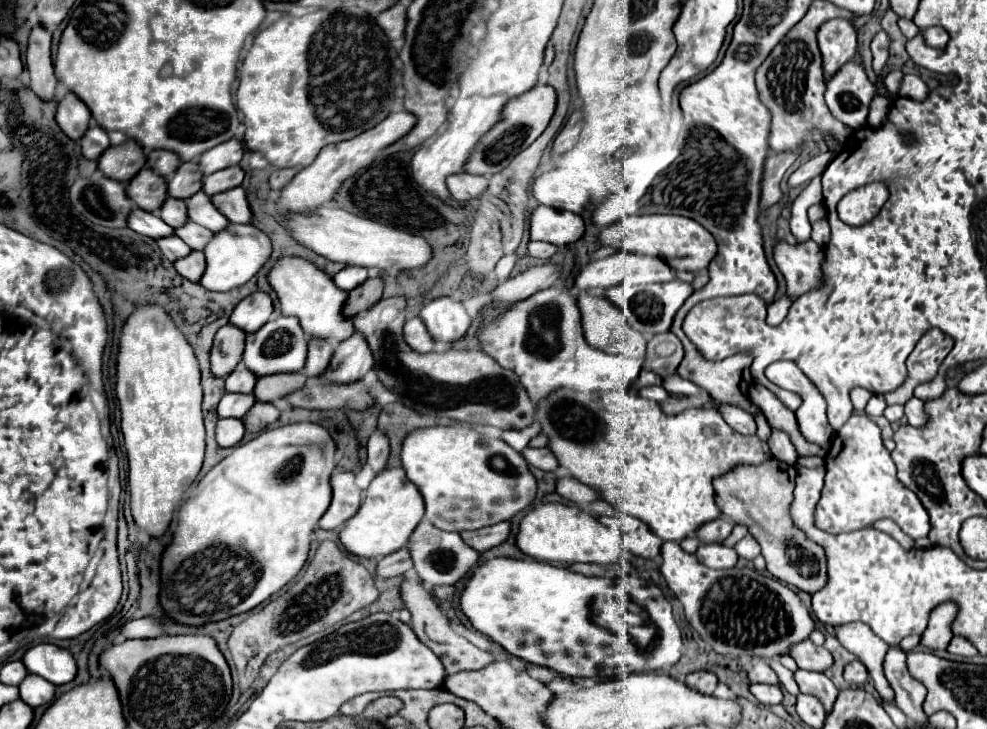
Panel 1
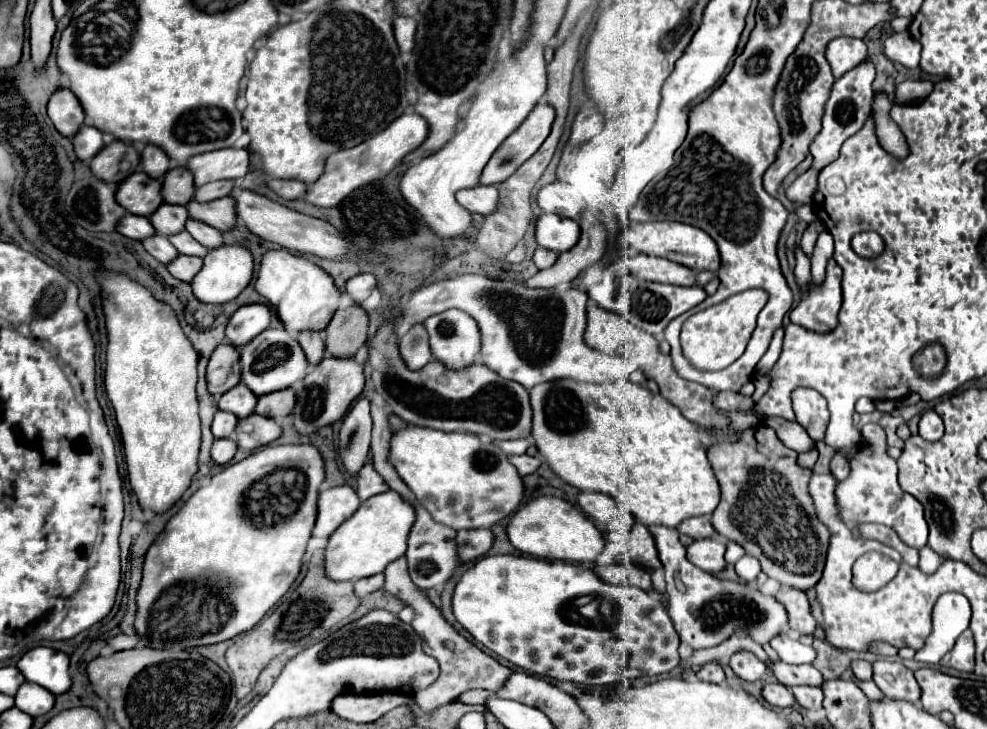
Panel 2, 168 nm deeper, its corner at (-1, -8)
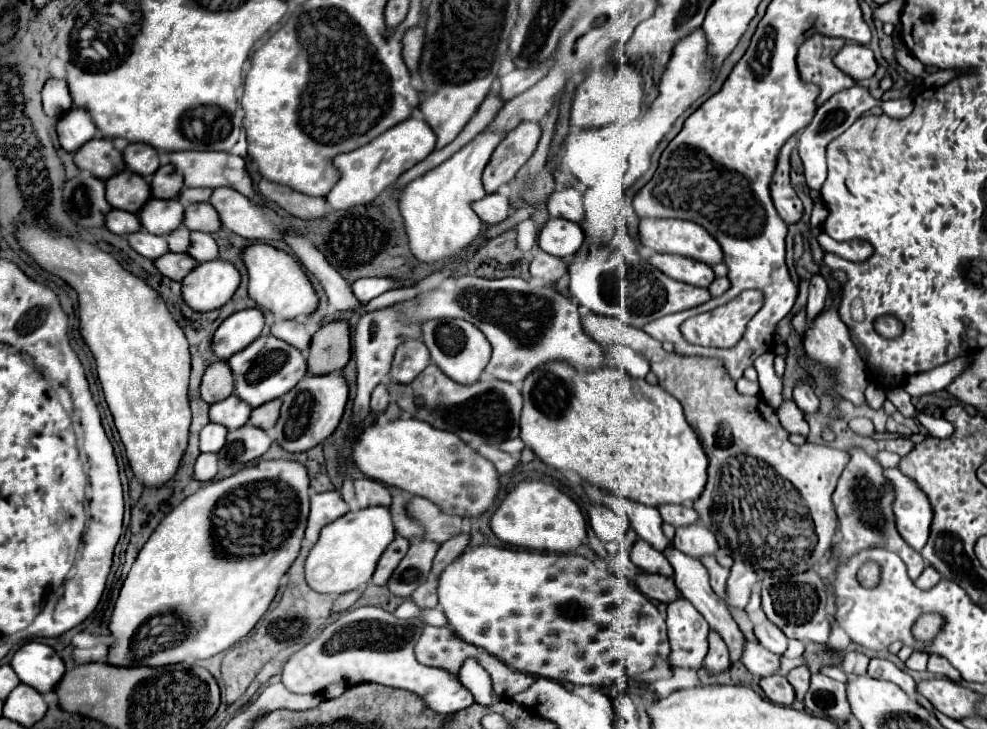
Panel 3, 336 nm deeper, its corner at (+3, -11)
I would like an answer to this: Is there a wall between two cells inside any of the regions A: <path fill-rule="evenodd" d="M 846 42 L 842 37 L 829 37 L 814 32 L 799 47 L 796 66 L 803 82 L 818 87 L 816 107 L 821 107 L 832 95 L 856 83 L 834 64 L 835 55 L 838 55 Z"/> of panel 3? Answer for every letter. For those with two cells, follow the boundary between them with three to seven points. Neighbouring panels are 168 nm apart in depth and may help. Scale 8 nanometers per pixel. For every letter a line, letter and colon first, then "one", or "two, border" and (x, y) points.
A: one

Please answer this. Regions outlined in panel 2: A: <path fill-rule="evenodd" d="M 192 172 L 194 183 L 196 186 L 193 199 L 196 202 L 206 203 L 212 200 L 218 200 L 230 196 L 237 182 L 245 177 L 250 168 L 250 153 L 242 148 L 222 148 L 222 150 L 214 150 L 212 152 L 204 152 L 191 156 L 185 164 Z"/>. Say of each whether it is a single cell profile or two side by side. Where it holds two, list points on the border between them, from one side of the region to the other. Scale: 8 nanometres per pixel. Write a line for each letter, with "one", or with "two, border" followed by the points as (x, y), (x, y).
A: two, border (236, 182), (232, 179), (217, 179), (196, 188)

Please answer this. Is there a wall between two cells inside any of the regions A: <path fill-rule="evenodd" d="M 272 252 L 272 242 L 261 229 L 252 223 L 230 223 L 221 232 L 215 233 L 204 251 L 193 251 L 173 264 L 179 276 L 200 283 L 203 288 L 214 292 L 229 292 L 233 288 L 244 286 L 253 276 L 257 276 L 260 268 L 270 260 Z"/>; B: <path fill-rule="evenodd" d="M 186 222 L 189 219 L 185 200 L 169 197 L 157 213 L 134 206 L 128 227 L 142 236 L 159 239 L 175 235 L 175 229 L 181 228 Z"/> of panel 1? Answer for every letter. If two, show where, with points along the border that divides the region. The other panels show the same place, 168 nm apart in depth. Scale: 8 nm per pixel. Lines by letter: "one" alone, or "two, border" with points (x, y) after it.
A: two, border (204, 251), (205, 271), (199, 279), (200, 282)
B: two, border (156, 215), (159, 215), (175, 228)

